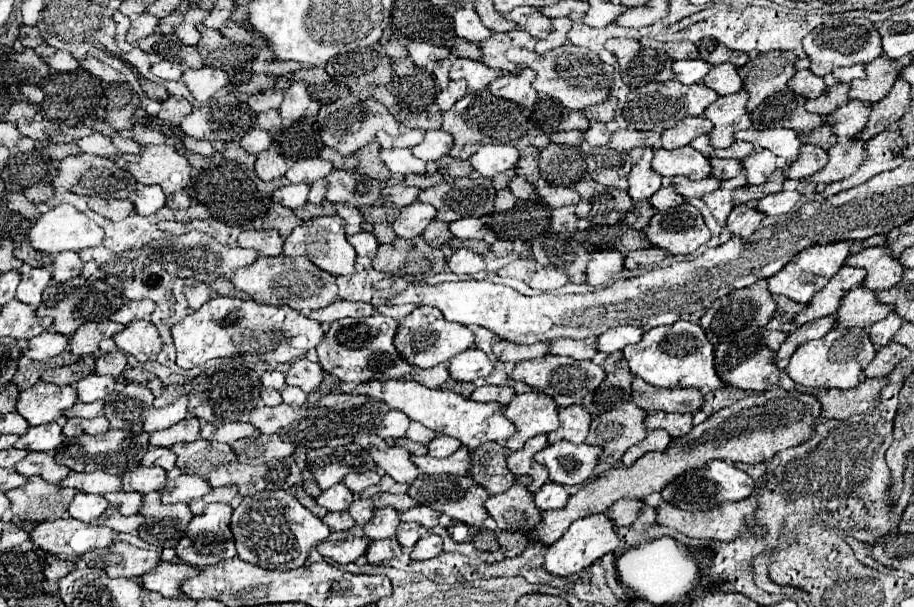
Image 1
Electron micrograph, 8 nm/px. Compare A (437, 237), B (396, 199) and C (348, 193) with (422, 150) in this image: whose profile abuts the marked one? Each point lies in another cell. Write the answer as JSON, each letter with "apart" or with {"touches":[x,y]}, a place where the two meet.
{"A":"apart","B":"apart","C":"apart"}

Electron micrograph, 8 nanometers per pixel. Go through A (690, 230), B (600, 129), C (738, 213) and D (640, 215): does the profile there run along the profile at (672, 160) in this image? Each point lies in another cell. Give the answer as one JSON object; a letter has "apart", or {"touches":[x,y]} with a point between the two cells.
{"A":"apart","B":"apart","C":"apart","D":"apart"}

